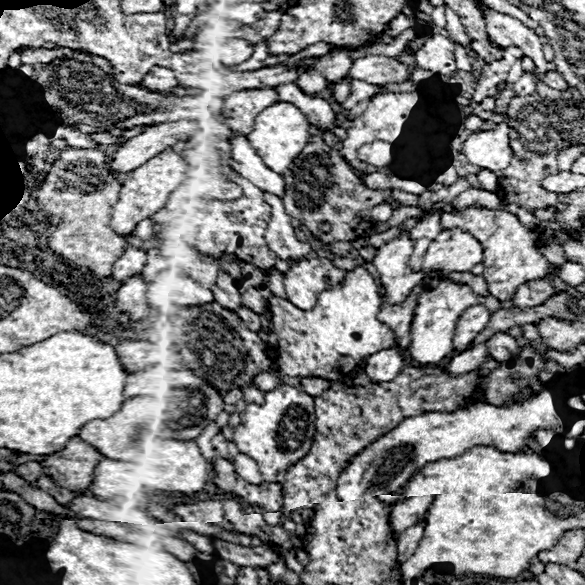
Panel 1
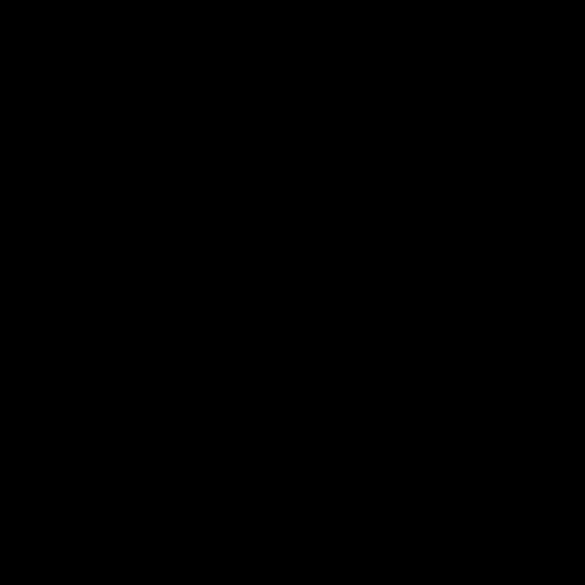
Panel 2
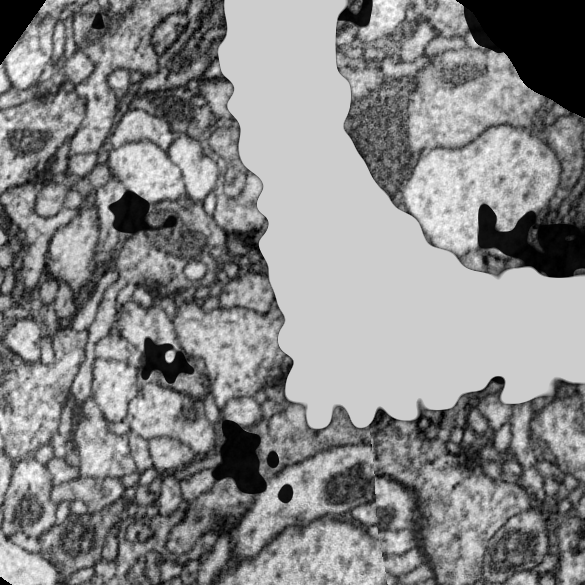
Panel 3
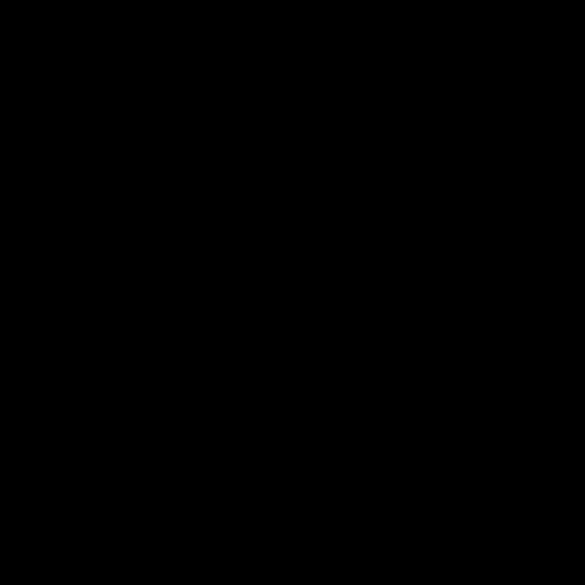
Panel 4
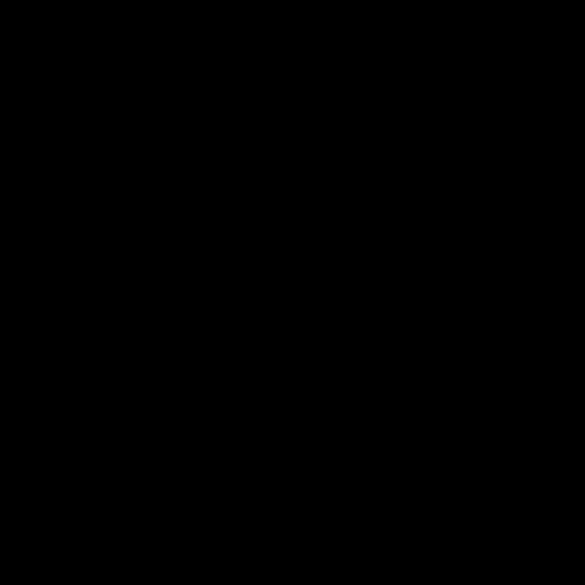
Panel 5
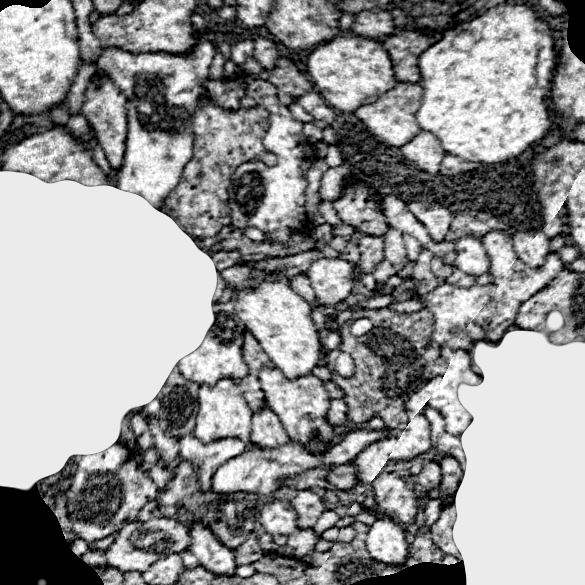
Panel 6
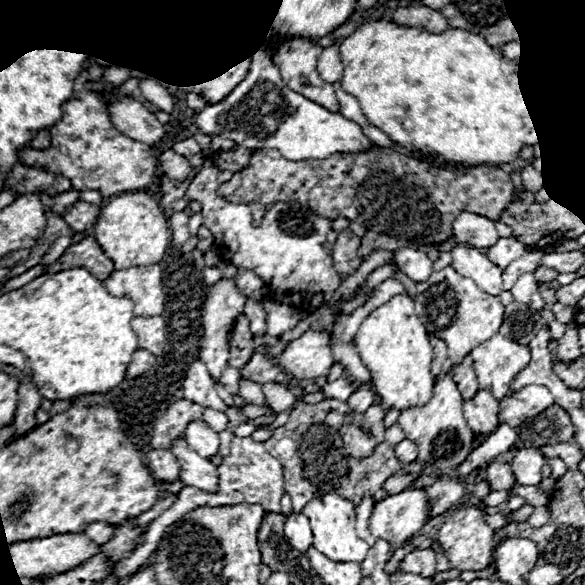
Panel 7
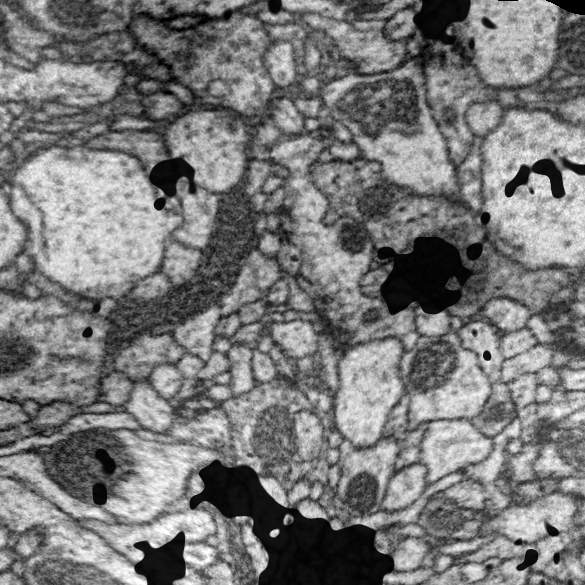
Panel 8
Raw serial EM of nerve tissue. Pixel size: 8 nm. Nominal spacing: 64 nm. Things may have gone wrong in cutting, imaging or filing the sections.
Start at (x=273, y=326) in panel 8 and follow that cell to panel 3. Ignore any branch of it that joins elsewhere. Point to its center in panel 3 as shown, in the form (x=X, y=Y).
(x=257, y=292)

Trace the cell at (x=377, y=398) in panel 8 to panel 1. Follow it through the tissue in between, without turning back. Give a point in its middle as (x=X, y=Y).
(x=345, y=328)

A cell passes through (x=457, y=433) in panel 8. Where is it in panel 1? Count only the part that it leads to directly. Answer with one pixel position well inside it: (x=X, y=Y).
(x=455, y=251)

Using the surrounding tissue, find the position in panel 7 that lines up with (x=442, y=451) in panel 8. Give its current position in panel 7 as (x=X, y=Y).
(x=496, y=373)

